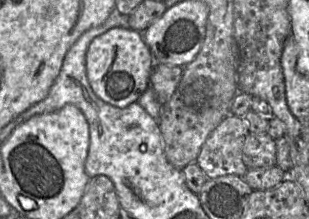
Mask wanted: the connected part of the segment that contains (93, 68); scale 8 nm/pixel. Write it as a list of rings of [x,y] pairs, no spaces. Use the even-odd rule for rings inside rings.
[[[113,27],[95,37],[86,51],[86,74],[93,92],[104,102],[124,108],[136,102],[149,86],[153,55],[141,32],[129,27]]]

